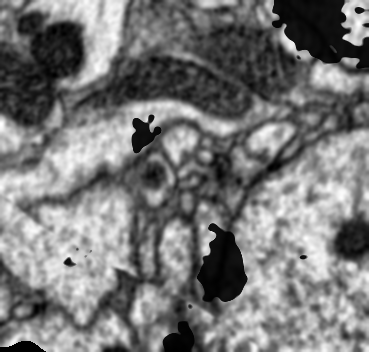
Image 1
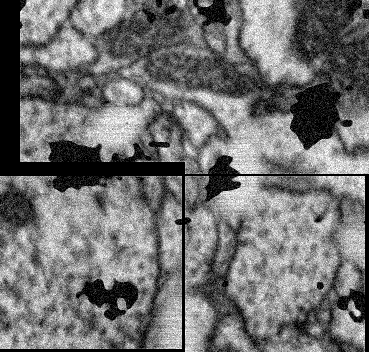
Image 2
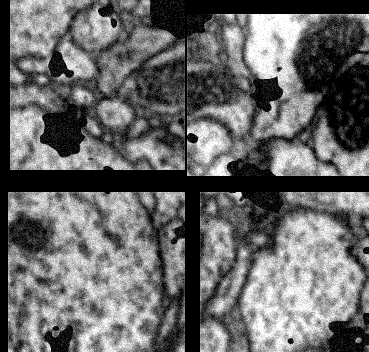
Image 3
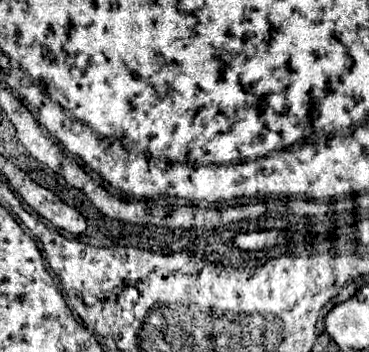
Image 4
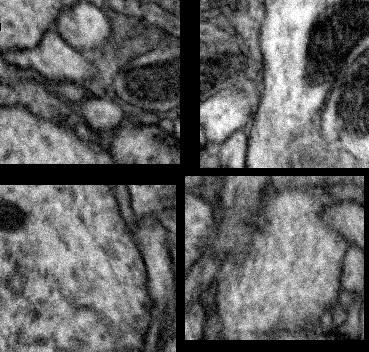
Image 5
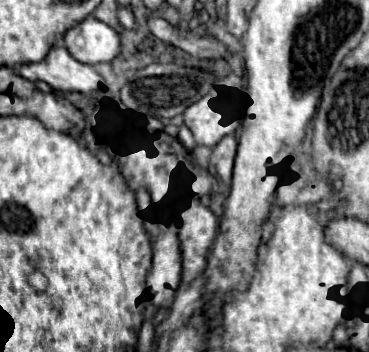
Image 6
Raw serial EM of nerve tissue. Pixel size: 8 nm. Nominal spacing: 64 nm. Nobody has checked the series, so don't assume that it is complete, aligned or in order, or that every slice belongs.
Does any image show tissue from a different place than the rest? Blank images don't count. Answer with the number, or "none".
4

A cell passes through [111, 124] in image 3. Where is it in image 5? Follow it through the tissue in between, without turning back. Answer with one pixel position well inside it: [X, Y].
[102, 115]

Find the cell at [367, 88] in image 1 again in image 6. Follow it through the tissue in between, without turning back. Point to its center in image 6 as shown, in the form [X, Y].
[61, 70]

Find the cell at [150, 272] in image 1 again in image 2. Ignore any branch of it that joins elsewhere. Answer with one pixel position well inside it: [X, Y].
[227, 246]

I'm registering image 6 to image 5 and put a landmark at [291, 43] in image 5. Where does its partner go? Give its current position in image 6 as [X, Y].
[273, 47]

